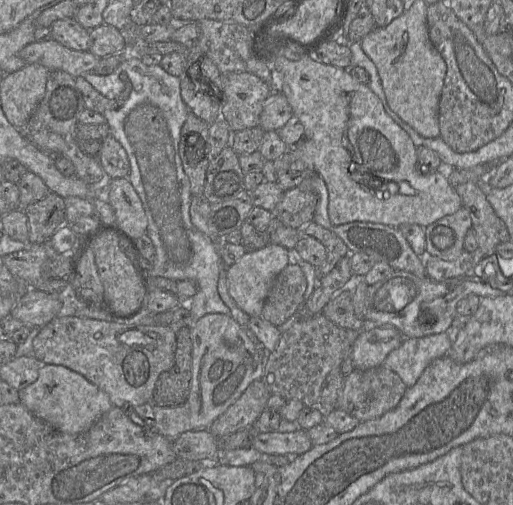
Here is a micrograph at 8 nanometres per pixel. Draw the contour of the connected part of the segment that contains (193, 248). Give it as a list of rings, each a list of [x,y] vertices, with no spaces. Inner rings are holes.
[[[130,55],[109,75],[97,75],[90,72],[81,77],[104,97],[116,102],[116,109],[108,109],[102,115],[105,118],[110,135],[122,145],[128,155],[130,162],[128,180],[137,192],[147,217],[146,235],[155,249],[151,276],[173,281],[193,281],[197,285],[198,291],[188,301],[187,309],[195,319],[200,319],[207,314],[230,316],[230,309],[220,298],[217,288],[222,260],[216,242],[199,231],[192,224],[190,218],[190,183],[179,156],[181,129],[190,110],[181,97],[179,77],[170,75],[160,65],[145,65],[137,55]]]

